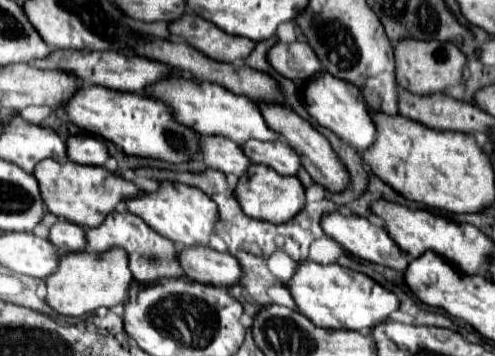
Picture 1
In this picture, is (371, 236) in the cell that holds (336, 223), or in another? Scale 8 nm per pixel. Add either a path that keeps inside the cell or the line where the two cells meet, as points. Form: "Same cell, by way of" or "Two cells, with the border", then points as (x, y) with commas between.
Same cell, by way of (354, 235), (364, 232)

